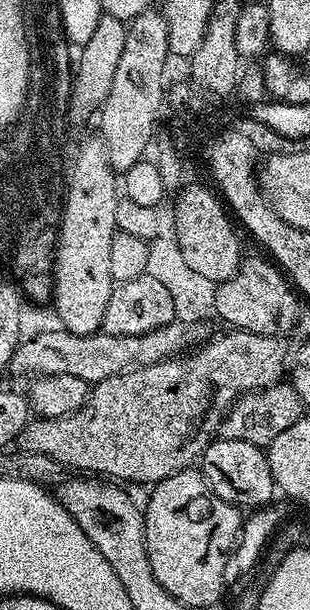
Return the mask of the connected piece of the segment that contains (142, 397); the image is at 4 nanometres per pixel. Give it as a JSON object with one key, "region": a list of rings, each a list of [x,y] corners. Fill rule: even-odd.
{"region":[[[235,329],[225,330],[225,335],[220,335],[217,339],[201,342],[195,349],[189,350],[187,353],[172,356],[171,359],[164,359],[160,363],[154,365],[146,365],[145,367],[133,367],[130,371],[121,371],[118,375],[106,377],[100,383],[95,384],[91,388],[90,398],[83,407],[79,407],[74,413],[63,415],[57,419],[41,419],[33,418],[22,429],[18,438],[19,450],[29,451],[30,453],[42,453],[46,457],[50,457],[54,461],[58,461],[65,469],[72,467],[76,471],[93,471],[93,476],[107,477],[112,481],[123,481],[128,483],[148,483],[147,485],[155,485],[162,482],[166,477],[170,477],[179,471],[189,470],[193,466],[192,463],[203,456],[204,451],[212,442],[217,434],[220,421],[224,414],[228,412],[229,407],[240,398],[241,395],[247,395],[249,391],[261,391],[263,387],[269,387],[275,383],[281,382],[285,378],[284,366],[286,368],[290,363],[290,347],[283,338],[274,335],[259,335],[258,333],[250,333],[249,331],[237,331]]]}

